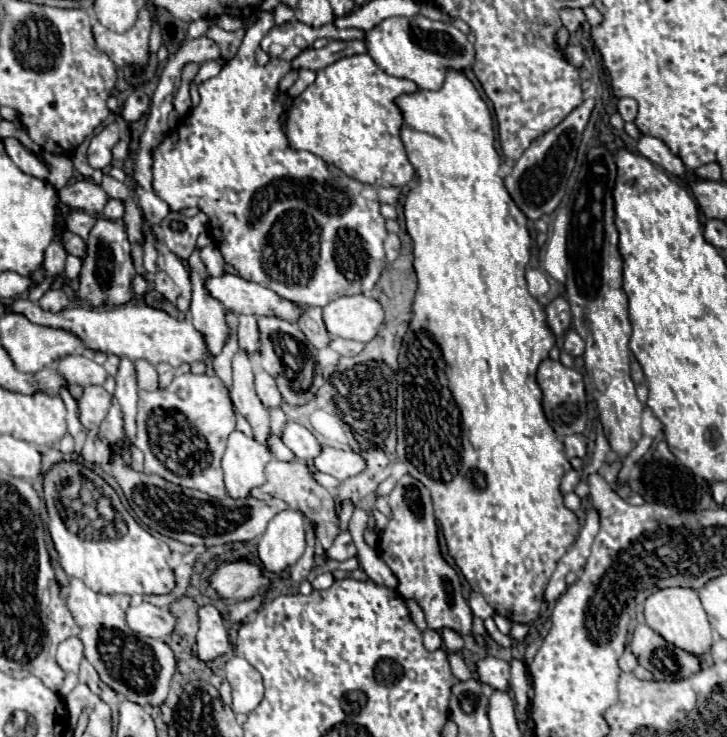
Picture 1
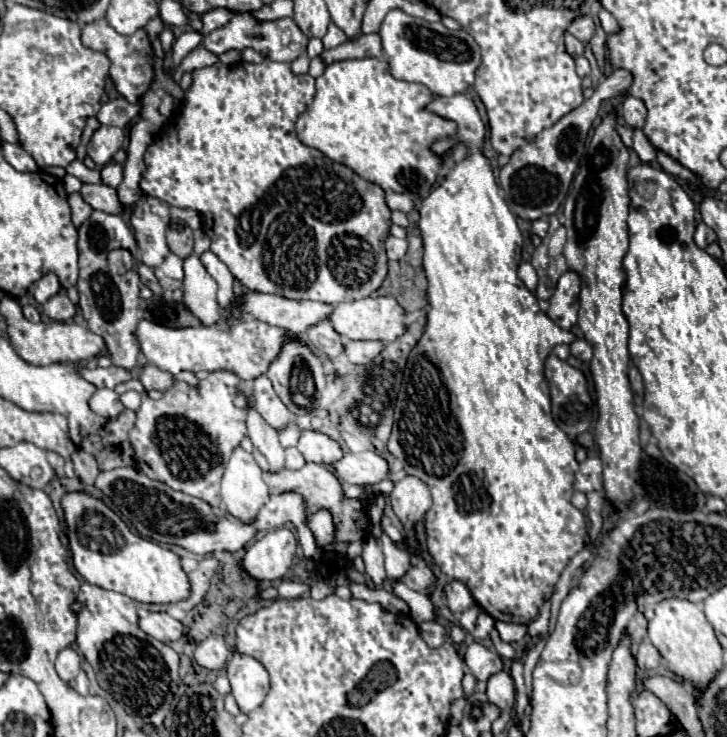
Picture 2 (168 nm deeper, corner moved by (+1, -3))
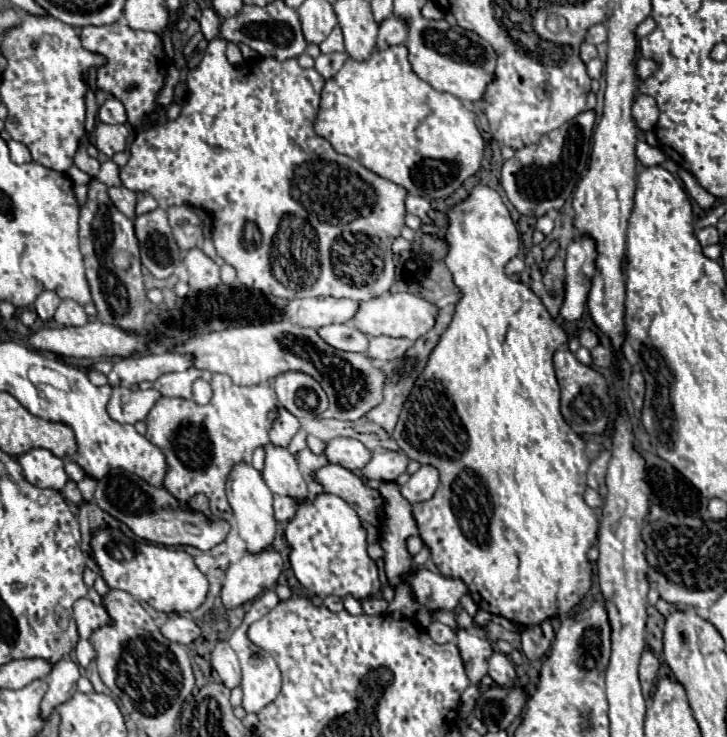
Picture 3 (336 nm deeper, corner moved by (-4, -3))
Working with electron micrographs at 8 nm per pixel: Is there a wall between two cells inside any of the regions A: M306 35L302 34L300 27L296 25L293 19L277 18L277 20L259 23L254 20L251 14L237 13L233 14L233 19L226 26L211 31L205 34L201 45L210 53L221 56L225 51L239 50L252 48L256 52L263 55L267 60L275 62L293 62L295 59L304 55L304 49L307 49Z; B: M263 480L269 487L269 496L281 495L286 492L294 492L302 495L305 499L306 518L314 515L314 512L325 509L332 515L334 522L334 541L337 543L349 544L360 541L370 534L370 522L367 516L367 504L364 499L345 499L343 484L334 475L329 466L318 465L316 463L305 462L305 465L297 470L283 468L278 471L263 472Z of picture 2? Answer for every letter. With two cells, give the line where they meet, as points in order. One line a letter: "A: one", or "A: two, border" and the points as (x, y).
A: one
B: one

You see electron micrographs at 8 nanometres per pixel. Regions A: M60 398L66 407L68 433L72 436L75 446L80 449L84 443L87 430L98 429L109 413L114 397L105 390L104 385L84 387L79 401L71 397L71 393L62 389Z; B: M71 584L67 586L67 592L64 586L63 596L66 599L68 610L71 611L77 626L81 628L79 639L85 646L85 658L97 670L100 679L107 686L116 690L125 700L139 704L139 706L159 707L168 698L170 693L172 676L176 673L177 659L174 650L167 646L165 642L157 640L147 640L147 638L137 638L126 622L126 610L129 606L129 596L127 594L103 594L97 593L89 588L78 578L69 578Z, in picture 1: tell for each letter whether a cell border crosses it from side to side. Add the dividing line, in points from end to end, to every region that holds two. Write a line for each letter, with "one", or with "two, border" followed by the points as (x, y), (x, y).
A: two, border (76, 401), (77, 417), (80, 424), (86, 430)
B: one

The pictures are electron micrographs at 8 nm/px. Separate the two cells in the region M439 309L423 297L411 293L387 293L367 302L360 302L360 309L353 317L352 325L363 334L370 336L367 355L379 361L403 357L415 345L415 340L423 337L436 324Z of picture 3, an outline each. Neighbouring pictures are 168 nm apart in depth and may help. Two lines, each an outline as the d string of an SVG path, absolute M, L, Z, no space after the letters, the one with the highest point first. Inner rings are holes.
M387 293L367 302L360 302L360 309L351 323L370 337L387 336L415 341L423 337L427 331L431 331L431 327L436 324L437 315L439 309L423 297L411 293Z
M387 336L370 337L367 355L379 361L403 357L405 352L415 345L415 341Z

